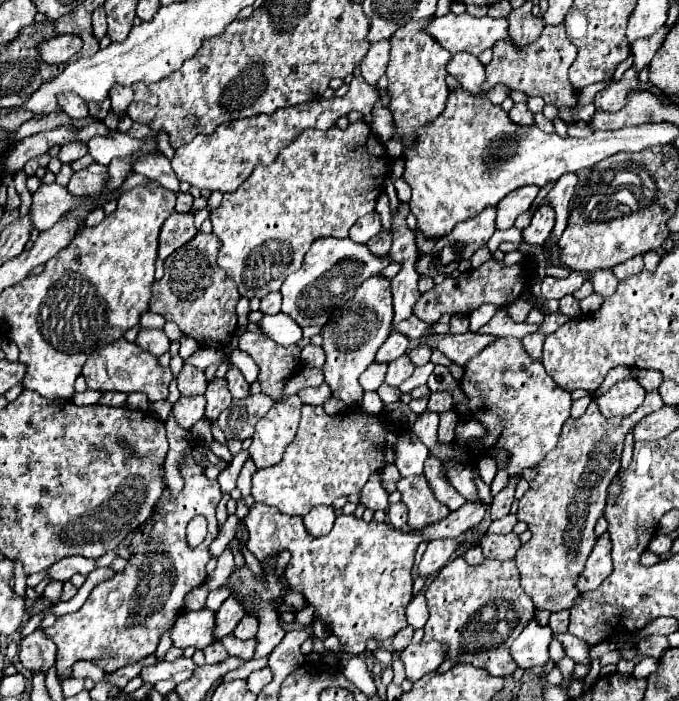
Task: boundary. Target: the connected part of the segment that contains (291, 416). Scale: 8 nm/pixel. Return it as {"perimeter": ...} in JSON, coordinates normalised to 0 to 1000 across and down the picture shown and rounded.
{"perimeter":[[[437,563],[420,566],[387,598],[378,601],[367,646],[381,669],[414,658],[423,635],[437,621],[443,581],[446,575]]]}

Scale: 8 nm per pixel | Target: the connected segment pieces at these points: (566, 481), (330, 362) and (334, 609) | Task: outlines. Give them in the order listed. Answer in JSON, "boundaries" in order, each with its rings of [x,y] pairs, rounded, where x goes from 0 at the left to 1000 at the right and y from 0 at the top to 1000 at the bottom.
{"boundaries":[[[[956,558],[947,581],[935,586],[932,592],[920,598],[894,598],[882,586],[879,575],[870,572],[865,586],[853,598],[835,598],[829,606],[829,615],[823,621],[820,638],[791,663],[794,675],[791,680],[779,689],[779,700],[770,706],[764,715],[764,743],[773,743],[779,749],[779,757],[785,766],[767,777],[761,786],[758,803],[767,817],[767,837],[773,846],[785,854],[791,869],[806,869],[806,872],[829,872],[841,869],[847,863],[847,854],[856,849],[853,840],[847,837],[847,826],[853,826],[853,815],[859,815],[859,803],[865,803],[865,792],[870,789],[870,780],[879,772],[876,763],[876,746],[888,738],[888,723],[894,720],[894,695],[900,692],[900,683],[906,683],[912,672],[912,658],[915,658],[915,643],[918,643],[918,629],[923,618],[953,592],[971,586],[976,581],[976,572],[968,558]]],[[[555,392],[541,398],[523,418],[523,424],[490,444],[485,461],[473,469],[476,498],[482,504],[482,518],[476,524],[479,546],[487,552],[490,566],[505,569],[514,581],[529,578],[535,569],[535,552],[529,549],[529,535],[552,515],[555,498],[576,475],[579,432],[576,432],[576,398]]],[[[714,715],[685,718],[617,760],[588,757],[552,743],[541,746],[532,738],[502,732],[485,763],[461,766],[449,755],[446,738],[417,735],[405,723],[387,718],[376,718],[358,743],[367,757],[364,783],[378,797],[393,800],[414,786],[429,789],[429,800],[420,812],[426,837],[443,846],[452,863],[464,866],[464,883],[476,886],[485,903],[499,909],[508,920],[505,929],[526,934],[538,929],[541,912],[573,912],[599,892],[596,869],[608,854],[605,809],[614,777],[647,766],[676,766],[711,740],[717,723],[720,720]]]]}

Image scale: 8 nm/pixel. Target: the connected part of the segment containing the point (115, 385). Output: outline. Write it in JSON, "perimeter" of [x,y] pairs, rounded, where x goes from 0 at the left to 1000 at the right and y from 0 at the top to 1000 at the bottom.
{"perimeter":[[[172,484],[163,492],[155,492],[146,498],[134,512],[128,512],[128,521],[122,524],[122,535],[128,541],[131,555],[149,555],[149,558],[208,558],[219,566],[219,572],[237,572],[246,569],[246,552],[255,541],[255,532],[249,524],[237,524],[231,509],[211,501],[202,489],[190,489],[184,484]]]}

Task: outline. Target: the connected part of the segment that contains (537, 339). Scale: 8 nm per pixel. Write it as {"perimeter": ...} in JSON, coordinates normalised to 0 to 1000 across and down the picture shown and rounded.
{"perimeter":[[[788,472],[788,475],[782,475],[782,478],[776,478],[776,481],[770,481],[767,484],[767,489],[770,489],[770,498],[776,501],[776,506],[782,509],[782,512],[788,512],[788,515],[797,515],[800,512],[800,486],[803,486],[803,478],[800,475],[794,475],[794,472]]]}

